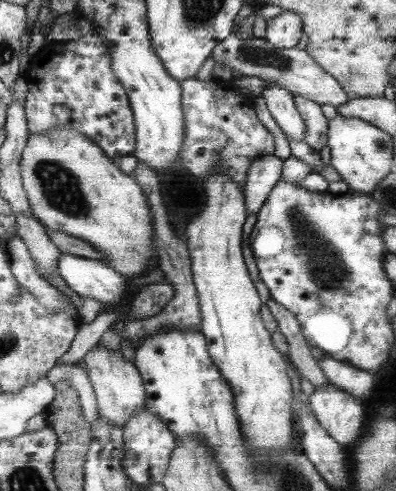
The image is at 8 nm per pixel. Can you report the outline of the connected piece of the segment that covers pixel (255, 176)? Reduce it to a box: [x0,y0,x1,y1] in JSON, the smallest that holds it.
[246,155,283,215]

